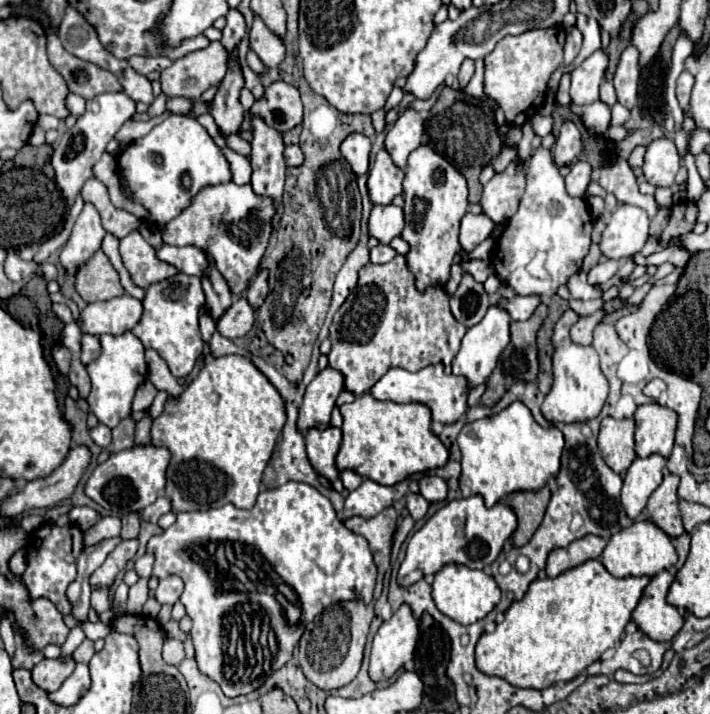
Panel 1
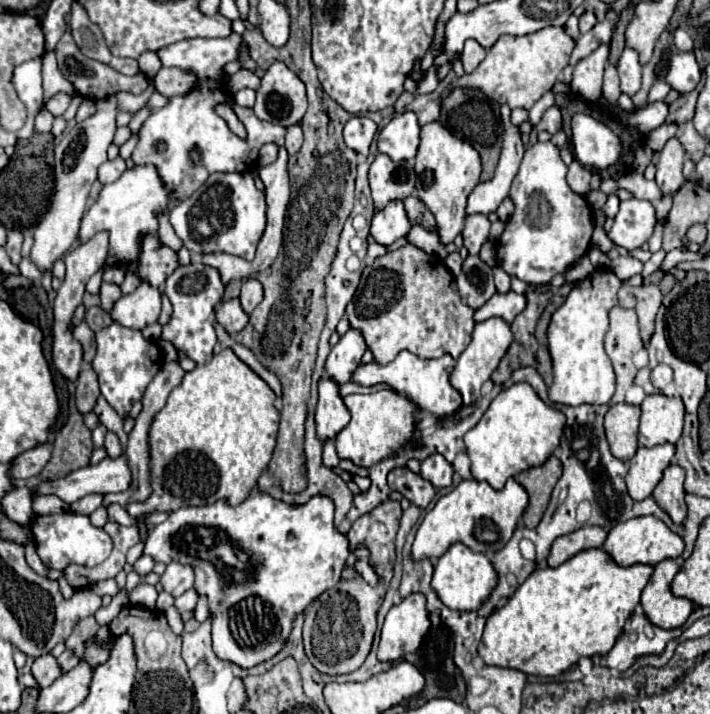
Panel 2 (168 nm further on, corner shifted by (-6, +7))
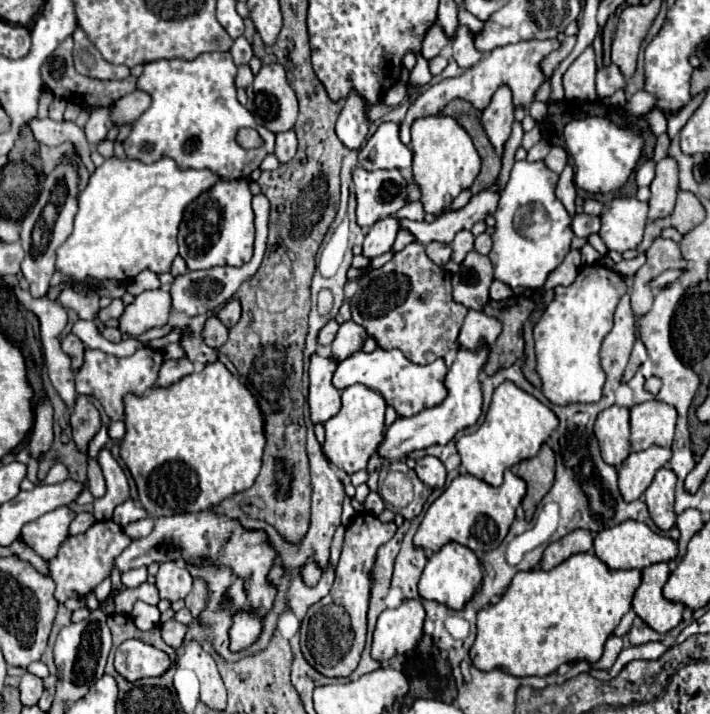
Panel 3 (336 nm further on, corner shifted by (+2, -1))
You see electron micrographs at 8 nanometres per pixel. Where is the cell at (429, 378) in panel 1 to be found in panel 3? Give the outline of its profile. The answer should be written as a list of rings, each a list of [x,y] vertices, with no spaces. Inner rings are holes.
[[[376,347],[372,353],[356,351],[354,355],[342,359],[334,371],[332,383],[336,389],[346,389],[350,385],[360,383],[372,391],[378,391],[384,397],[384,401],[396,409],[400,417],[412,417],[446,399],[446,385],[444,385],[446,373],[448,367],[444,359],[436,359],[434,363],[428,365],[416,365],[410,363],[398,349],[386,351],[382,347]]]

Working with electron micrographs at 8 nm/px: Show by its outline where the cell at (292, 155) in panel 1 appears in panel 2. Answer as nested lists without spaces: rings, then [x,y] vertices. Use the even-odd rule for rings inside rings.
[[[300,125],[288,127],[284,147],[288,149],[288,155],[294,155],[294,153],[300,151],[300,147],[302,147],[302,129],[300,129]]]

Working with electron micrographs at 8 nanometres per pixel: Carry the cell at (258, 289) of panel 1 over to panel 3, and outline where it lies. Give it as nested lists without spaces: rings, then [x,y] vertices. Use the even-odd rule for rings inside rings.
[[[236,299],[228,301],[228,303],[216,313],[216,317],[218,317],[228,329],[234,327],[234,325],[238,323],[238,319],[240,319],[240,301],[236,301]]]

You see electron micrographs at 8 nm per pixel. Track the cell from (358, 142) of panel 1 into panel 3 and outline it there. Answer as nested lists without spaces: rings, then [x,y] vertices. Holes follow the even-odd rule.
[[[350,91],[350,95],[346,97],[346,105],[336,121],[336,135],[346,147],[350,149],[362,147],[362,141],[366,139],[370,125],[368,109],[370,103],[366,103],[366,99],[362,99],[362,95],[358,95],[356,91]]]

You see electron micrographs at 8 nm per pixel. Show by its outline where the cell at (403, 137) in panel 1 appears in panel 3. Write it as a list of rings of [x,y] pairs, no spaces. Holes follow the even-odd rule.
[[[382,123],[366,141],[366,147],[360,147],[358,163],[366,171],[408,169],[412,151],[398,137],[398,123]]]

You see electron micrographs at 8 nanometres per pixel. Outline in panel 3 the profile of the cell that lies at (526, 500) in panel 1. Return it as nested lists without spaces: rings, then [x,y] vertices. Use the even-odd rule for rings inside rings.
[[[544,443],[534,459],[524,459],[516,465],[516,473],[526,481],[528,491],[522,501],[526,519],[532,519],[536,505],[554,483],[554,451]]]

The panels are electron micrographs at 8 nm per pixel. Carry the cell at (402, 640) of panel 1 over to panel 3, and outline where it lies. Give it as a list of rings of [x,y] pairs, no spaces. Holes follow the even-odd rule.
[[[406,599],[398,609],[386,609],[376,623],[372,657],[382,661],[414,649],[422,637],[424,617],[426,613],[418,599]]]

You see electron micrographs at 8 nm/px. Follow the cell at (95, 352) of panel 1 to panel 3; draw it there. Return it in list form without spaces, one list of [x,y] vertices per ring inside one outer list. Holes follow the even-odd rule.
[[[68,333],[68,335],[60,341],[60,345],[62,345],[62,351],[70,357],[72,369],[78,371],[78,369],[82,367],[82,363],[84,363],[84,343],[82,343],[76,335]]]

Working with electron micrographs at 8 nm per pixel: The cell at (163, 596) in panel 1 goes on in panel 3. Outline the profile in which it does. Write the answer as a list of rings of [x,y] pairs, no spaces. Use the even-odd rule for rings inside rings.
[[[162,563],[156,575],[156,587],[162,599],[178,601],[192,591],[192,575],[182,563]]]

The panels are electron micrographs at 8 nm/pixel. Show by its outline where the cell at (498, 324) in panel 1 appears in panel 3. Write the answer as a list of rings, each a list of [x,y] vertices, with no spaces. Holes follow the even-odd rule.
[[[482,347],[480,351],[458,351],[448,375],[446,375],[446,389],[448,397],[428,411],[422,411],[414,417],[396,419],[386,431],[384,439],[378,445],[378,455],[384,463],[404,461],[416,449],[428,449],[430,445],[446,445],[458,431],[474,425],[482,413],[482,389],[480,389],[480,371],[488,359],[488,349]]]

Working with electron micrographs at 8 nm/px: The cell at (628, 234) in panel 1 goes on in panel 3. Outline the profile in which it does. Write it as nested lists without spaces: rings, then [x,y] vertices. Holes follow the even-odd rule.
[[[616,197],[606,203],[604,213],[600,215],[600,231],[598,235],[606,243],[608,249],[614,249],[618,253],[624,253],[628,249],[636,249],[638,243],[642,241],[644,227],[646,227],[646,213],[648,213],[648,203],[638,201],[636,197]]]

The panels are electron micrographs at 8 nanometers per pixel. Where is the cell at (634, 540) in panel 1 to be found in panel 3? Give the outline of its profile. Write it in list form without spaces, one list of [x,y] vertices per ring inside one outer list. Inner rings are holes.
[[[626,521],[616,527],[600,531],[594,539],[594,553],[610,569],[644,569],[652,563],[674,559],[678,555],[678,545],[670,537],[662,537],[654,533],[646,523]]]

